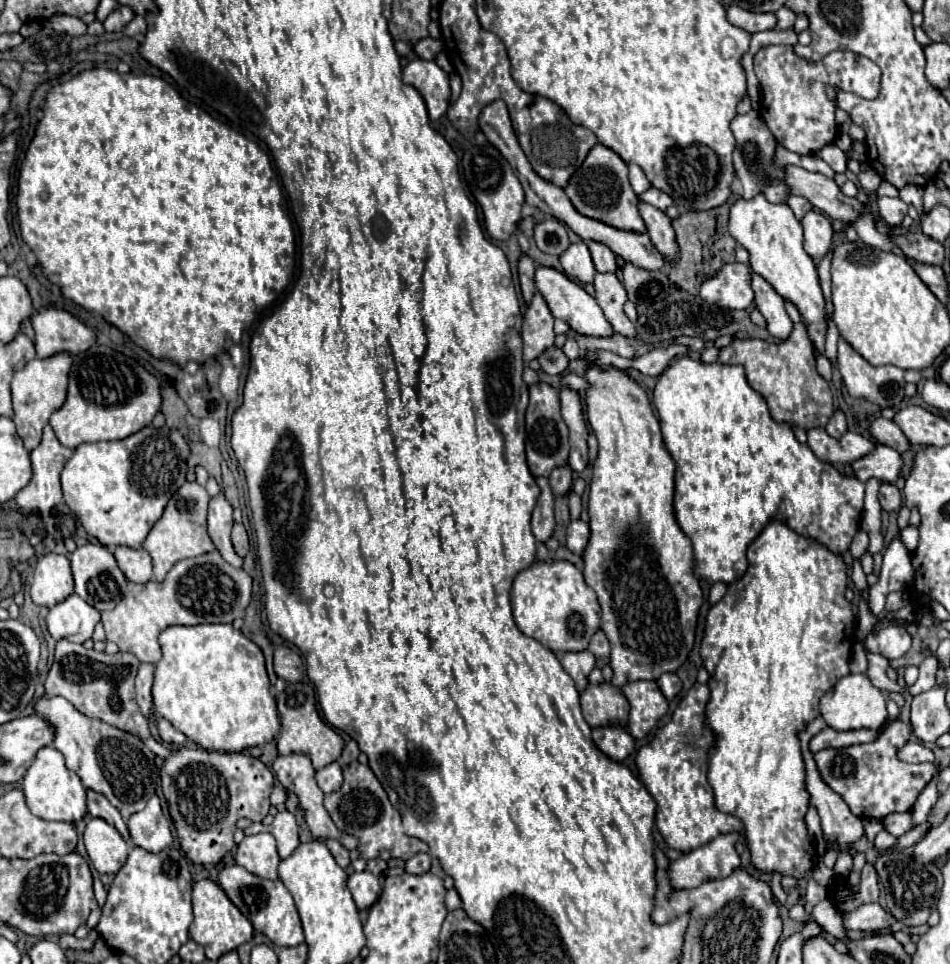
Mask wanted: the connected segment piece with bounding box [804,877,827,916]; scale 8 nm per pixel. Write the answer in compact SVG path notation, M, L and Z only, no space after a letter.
M812 877L809 878L807 882L807 889L805 892L806 905L804 906L808 916L810 916L814 905L825 899L826 896L827 888L821 886Z

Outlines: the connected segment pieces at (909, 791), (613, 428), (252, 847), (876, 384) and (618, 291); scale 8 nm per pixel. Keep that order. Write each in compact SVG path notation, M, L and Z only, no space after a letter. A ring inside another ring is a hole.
M896 719L876 741L846 749L822 749L816 753L824 781L848 803L850 811L862 819L884 819L896 811L910 811L924 785L934 775L932 763L912 765L898 759L898 751L910 741L912 727Z
M582 357L586 361L586 371L584 371L584 379L588 383L586 389L586 415L588 415L588 423L598 439L598 457L594 461L594 477L590 483L590 499L588 499L588 515L590 515L590 539L588 545L584 549L584 581L588 587L592 587L598 595L598 603L602 607L602 629L610 641L612 653L610 653L610 665L614 669L614 679L612 683L616 687L622 687L628 681L640 681L640 679L658 679L660 673L668 673L668 671L676 671L690 655L692 647L694 647L694 637L696 637L696 623L698 623L698 613L700 607L704 603L704 593L700 587L700 579L696 577L696 561L694 561L694 551L692 551L692 543L690 539L682 533L682 529L676 523L674 517L674 505L672 505L672 495L674 495L674 459L670 455L670 451L666 449L664 437L662 437L662 429L660 429L660 421L656 419L648 395L644 393L644 389L622 369L610 367L610 369L602 369L596 363L588 361L586 357Z
M270 833L244 837L236 849L236 863L258 877L272 879L272 881L278 879L280 859L276 853L274 837Z
M840 337L838 341L838 367L840 367L840 373L842 373L842 379L848 387L848 393L852 397L858 397L858 399L868 399L880 407L892 407L892 409L898 409L900 403L904 401L904 371L894 367L894 365L884 365L884 367L874 367L870 365L860 353L856 353L852 349L852 345Z
M596 273L594 287L596 287L596 301L602 307L614 331L632 339L632 321L622 311L622 305L626 303L624 285L618 281L614 273Z

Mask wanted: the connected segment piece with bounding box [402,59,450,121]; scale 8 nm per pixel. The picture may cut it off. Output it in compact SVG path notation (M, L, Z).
M414 59L404 67L402 75L404 83L414 85L420 95L426 101L428 115L432 121L440 119L450 101L450 83L448 83L448 73L436 65L436 61L424 61L424 59Z

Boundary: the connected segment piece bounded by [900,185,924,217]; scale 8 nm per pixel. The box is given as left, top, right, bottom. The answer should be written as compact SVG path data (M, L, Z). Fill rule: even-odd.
M906 185L906 187L904 187L904 189L900 189L900 191L904 191L904 203L914 205L914 207L918 209L920 217L924 217L924 205L922 205L924 189L922 189L922 187L918 187L918 185Z

